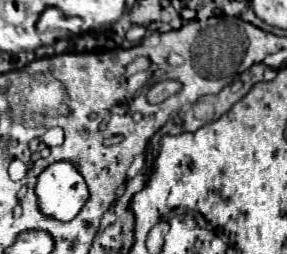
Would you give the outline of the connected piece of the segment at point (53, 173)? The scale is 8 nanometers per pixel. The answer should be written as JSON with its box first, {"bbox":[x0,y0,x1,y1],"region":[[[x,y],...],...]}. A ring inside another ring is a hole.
{"bbox":[34,161,88,221],"region":[[[58,161],[38,175],[34,189],[38,207],[46,217],[72,221],[88,201],[88,187],[68,161]]]}

